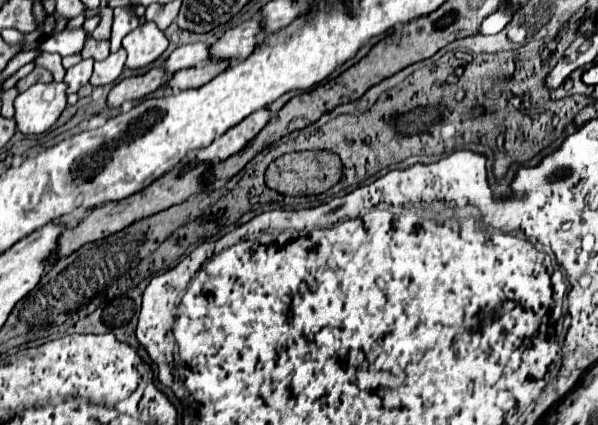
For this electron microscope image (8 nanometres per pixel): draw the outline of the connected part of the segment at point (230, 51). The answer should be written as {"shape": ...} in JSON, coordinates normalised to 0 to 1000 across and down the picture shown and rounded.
{"shape":[[[430,40],[380,68],[373,87],[349,106],[349,144],[406,144],[423,125],[430,106],[426,82],[436,73],[436,49]]]}

